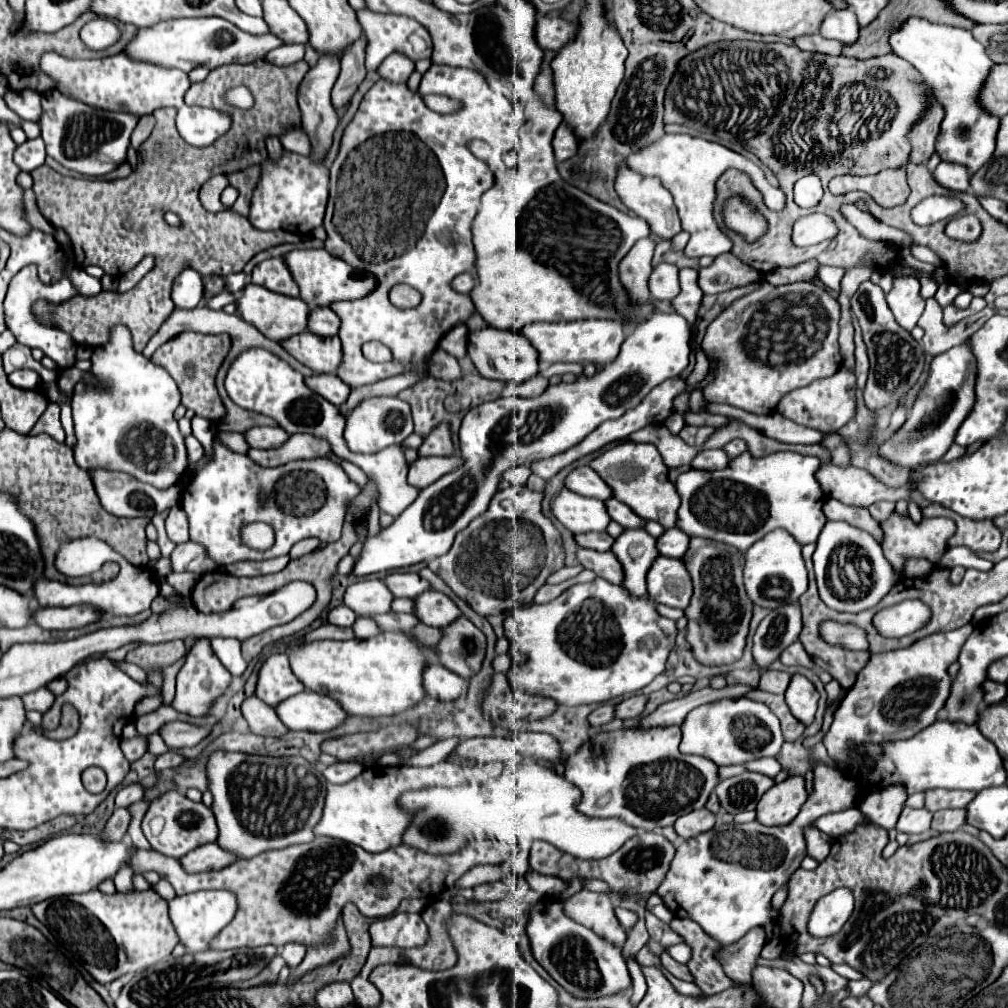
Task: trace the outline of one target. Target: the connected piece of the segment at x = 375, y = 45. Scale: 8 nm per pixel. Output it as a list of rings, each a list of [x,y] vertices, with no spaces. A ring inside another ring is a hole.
[[[367,8],[359,10],[357,18],[367,36],[367,48],[365,48],[367,70],[377,70],[379,64],[393,52],[401,52],[401,54],[409,56],[411,60],[431,56],[431,36],[413,18],[395,16],[395,14],[377,14]],[[411,34],[425,40],[425,44],[427,44],[425,52],[417,54],[413,50],[413,44],[409,42]]]

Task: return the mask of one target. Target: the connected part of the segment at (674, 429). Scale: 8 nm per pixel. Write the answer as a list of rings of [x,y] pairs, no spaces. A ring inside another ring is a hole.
[[[673,412],[673,414],[665,420],[664,425],[670,430],[671,433],[678,435],[685,425],[683,415]]]

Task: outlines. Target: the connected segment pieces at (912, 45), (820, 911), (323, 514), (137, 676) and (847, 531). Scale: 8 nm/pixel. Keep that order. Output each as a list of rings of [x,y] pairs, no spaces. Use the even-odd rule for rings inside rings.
[[[909,18],[905,20],[899,28],[895,28],[889,36],[889,44],[895,56],[911,62],[925,78],[925,82],[931,86],[933,94],[937,96],[939,104],[945,110],[945,120],[941,124],[941,134],[937,142],[937,152],[941,154],[941,160],[947,162],[957,162],[965,164],[971,174],[977,172],[987,158],[991,158],[995,150],[995,134],[999,130],[999,118],[991,118],[979,104],[977,104],[977,94],[979,88],[983,86],[983,78],[987,78],[987,70],[991,70],[993,62],[987,56],[985,48],[973,38],[973,34],[965,28],[955,28],[955,26],[943,26],[943,24],[931,24],[925,18]]]
[[[839,888],[829,896],[821,898],[821,904],[813,910],[807,930],[815,938],[837,934],[853,912],[853,894],[847,888]]]
[[[219,442],[213,444],[215,454],[213,460],[201,468],[193,480],[187,484],[183,498],[181,498],[181,508],[187,512],[189,518],[189,534],[191,540],[199,542],[205,546],[207,554],[221,566],[239,562],[239,560],[267,560],[267,558],[277,558],[283,554],[289,554],[291,546],[299,540],[317,536],[321,542],[335,542],[341,538],[341,528],[345,522],[347,514],[347,504],[361,492],[361,488],[347,478],[343,468],[331,460],[325,458],[315,458],[315,460],[295,460],[287,462],[287,466],[277,466],[277,468],[263,468],[255,464],[249,456],[245,454],[235,454],[221,446]],[[249,522],[267,522],[275,528],[275,546],[271,550],[251,550],[243,546],[239,538],[241,524]]]
[[[113,660],[113,664],[115,666],[119,666],[121,670],[125,670],[133,680],[139,680],[139,682],[145,682],[145,678],[147,678],[147,674],[145,674],[145,670],[143,668],[139,668],[137,664],[129,664],[129,662],[125,662],[125,660],[121,660],[121,662],[117,662],[117,660]]]
[[[827,522],[825,528],[821,530],[821,536],[817,540],[817,550],[813,554],[813,564],[815,564],[815,576],[817,576],[817,586],[819,586],[819,596],[821,600],[839,612],[863,612],[881,602],[889,594],[889,590],[899,582],[899,574],[893,570],[893,566],[887,562],[883,556],[881,546],[875,542],[875,538],[859,528],[849,526],[847,522]],[[857,552],[857,554],[855,554]],[[857,556],[857,572],[869,574],[869,594],[861,592],[861,586],[853,584],[845,576],[845,564],[847,560],[855,562]]]

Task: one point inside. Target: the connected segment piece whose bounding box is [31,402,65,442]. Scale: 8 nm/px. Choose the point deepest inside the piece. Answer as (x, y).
(49, 423)

